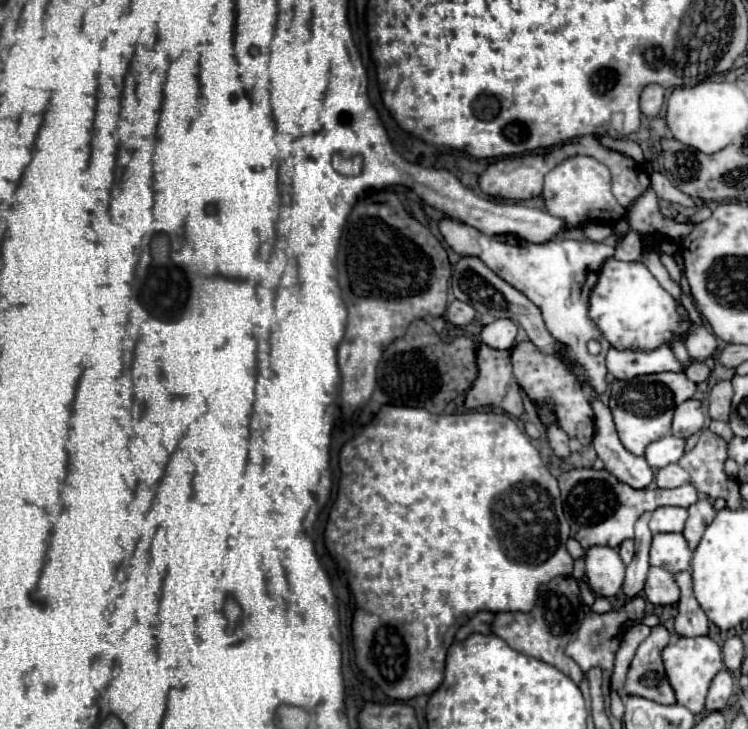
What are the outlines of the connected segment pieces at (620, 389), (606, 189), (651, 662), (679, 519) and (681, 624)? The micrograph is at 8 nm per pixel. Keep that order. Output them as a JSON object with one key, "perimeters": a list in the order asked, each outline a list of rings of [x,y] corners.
{"perimeters":[[[[666,371],[654,375],[640,375],[630,381],[614,381],[610,387],[610,411],[616,423],[620,441],[632,455],[644,455],[646,447],[670,433],[672,415],[676,405],[692,399],[696,383],[686,377],[684,371]]],[[[576,155],[554,167],[544,181],[544,201],[548,207],[550,215],[562,217],[568,227],[576,229],[582,227],[586,221],[602,221],[602,223],[616,223],[624,217],[626,209],[616,203],[612,191],[610,191],[610,171],[606,165],[600,161],[586,157],[586,155]]],[[[658,625],[640,643],[634,661],[630,665],[622,693],[652,699],[662,705],[674,705],[676,695],[666,679],[662,665],[662,649],[670,643],[670,633],[664,625]]],[[[658,507],[650,519],[652,533],[682,533],[688,511],[682,507]]],[[[690,571],[674,575],[676,585],[680,587],[678,615],[674,629],[678,635],[708,635],[708,617],[692,595],[692,577]]]]}

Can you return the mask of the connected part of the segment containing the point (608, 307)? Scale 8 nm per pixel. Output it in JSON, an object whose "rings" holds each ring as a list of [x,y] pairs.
{"rings":[[[606,259],[600,269],[596,287],[588,299],[588,317],[596,323],[602,337],[614,349],[654,351],[660,345],[670,345],[674,337],[686,339],[692,321],[678,311],[678,301],[656,281],[648,267],[640,261]]]}

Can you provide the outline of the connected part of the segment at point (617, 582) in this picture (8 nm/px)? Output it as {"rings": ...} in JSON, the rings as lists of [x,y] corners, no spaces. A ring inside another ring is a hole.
{"rings":[[[592,547],[586,553],[588,585],[598,597],[614,597],[622,589],[624,569],[626,565],[612,547]]]}

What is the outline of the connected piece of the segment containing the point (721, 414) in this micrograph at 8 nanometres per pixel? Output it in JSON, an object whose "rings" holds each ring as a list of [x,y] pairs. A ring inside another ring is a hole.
{"rings":[[[720,381],[714,385],[710,391],[710,401],[708,401],[708,413],[712,419],[718,421],[728,421],[730,419],[730,403],[732,403],[732,383],[730,381]]]}

